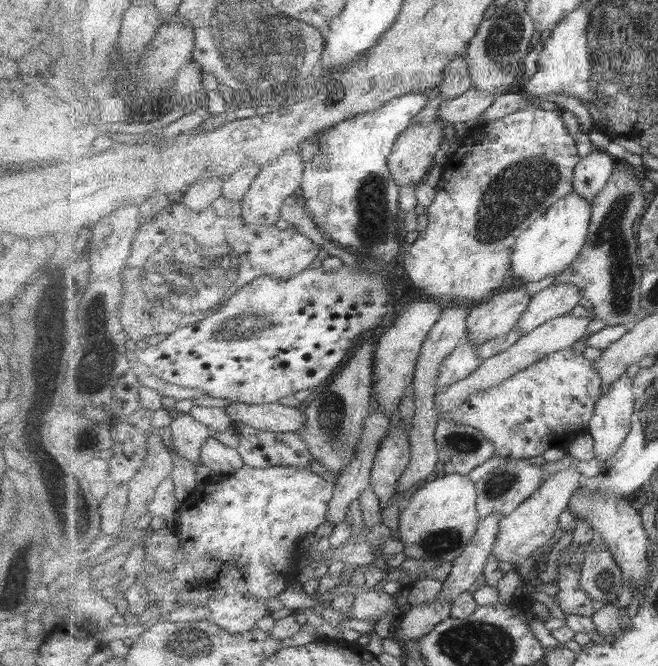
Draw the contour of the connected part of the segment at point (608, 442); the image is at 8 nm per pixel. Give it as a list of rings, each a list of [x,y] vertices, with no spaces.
[[[629,372],[623,373],[623,378],[611,385],[611,389],[598,400],[596,412],[590,421],[589,434],[593,438],[593,451],[595,458],[602,462],[609,462],[619,447],[623,445],[627,436],[632,430],[632,417],[635,411],[635,404],[638,399],[633,394],[633,377]]]

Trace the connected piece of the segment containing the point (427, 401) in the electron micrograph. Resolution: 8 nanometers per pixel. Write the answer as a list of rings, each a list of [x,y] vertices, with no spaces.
[[[452,306],[446,307],[443,310],[441,319],[437,322],[437,325],[429,333],[428,340],[425,340],[421,355],[419,356],[416,364],[415,378],[413,383],[414,388],[414,404],[415,415],[412,418],[412,426],[410,430],[410,445],[412,446],[412,457],[409,463],[409,468],[405,469],[405,473],[401,475],[399,483],[397,483],[397,489],[393,493],[393,498],[397,498],[399,494],[407,492],[409,488],[413,488],[417,482],[430,480],[435,474],[435,468],[437,468],[437,462],[439,462],[438,444],[436,437],[436,429],[438,426],[438,420],[440,410],[437,409],[435,404],[435,398],[437,390],[435,390],[435,383],[437,383],[437,377],[441,373],[441,364],[455,348],[465,344],[465,341],[469,338],[468,319],[471,307],[464,306]]]

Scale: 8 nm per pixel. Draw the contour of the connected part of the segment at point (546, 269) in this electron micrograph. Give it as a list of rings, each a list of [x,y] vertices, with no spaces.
[[[575,190],[558,200],[545,215],[518,236],[511,252],[510,275],[518,278],[522,285],[562,274],[587,244],[593,210],[592,202]]]

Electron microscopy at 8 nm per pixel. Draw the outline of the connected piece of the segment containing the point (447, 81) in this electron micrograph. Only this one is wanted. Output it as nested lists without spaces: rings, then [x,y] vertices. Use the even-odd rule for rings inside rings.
[[[463,55],[455,57],[455,60],[447,64],[445,71],[443,71],[443,77],[439,87],[443,100],[455,99],[474,86],[467,59]]]

